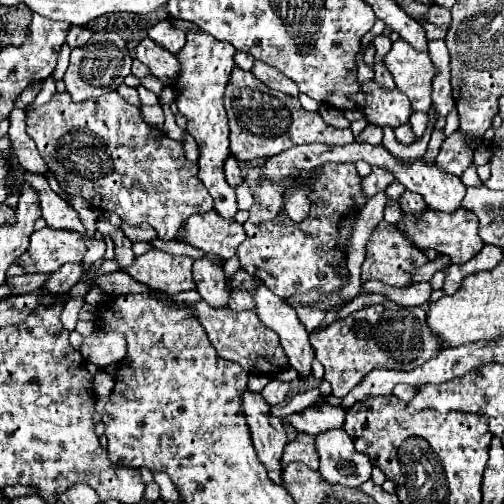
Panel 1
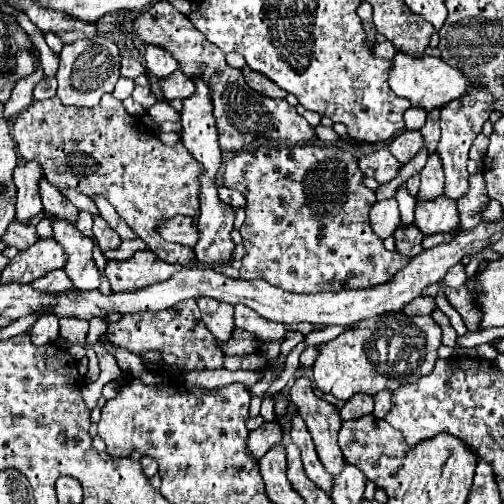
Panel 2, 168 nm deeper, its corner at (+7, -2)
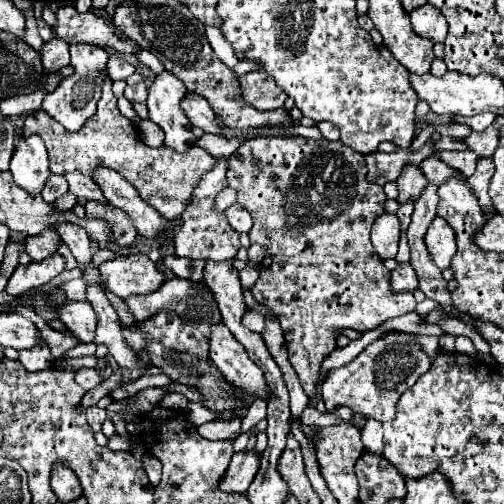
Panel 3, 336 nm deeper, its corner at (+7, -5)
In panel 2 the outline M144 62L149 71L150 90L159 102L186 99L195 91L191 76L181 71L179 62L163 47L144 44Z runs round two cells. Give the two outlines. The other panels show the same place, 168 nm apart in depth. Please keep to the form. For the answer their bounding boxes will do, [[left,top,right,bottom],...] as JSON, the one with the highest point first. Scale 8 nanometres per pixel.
[[144,44,180,102],[158,68,195,100]]

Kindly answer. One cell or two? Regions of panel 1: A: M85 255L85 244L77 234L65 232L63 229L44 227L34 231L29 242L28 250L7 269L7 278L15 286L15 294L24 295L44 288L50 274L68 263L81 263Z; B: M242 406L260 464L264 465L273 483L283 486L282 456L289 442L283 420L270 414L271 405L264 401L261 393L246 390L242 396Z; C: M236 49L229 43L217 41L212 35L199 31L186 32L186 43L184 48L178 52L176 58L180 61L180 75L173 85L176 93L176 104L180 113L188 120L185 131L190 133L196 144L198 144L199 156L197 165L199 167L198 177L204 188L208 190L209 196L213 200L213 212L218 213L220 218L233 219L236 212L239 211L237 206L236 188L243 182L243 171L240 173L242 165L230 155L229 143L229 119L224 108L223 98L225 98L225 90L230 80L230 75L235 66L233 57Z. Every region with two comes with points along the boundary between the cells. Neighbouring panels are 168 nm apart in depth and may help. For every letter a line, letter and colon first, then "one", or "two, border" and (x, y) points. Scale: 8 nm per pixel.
A: two, border (49, 274), (47, 272), (25, 273), (11, 276), (8, 279)
B: one
C: two, border (230, 155), (224, 162), (223, 171), (225, 180), (235, 189)

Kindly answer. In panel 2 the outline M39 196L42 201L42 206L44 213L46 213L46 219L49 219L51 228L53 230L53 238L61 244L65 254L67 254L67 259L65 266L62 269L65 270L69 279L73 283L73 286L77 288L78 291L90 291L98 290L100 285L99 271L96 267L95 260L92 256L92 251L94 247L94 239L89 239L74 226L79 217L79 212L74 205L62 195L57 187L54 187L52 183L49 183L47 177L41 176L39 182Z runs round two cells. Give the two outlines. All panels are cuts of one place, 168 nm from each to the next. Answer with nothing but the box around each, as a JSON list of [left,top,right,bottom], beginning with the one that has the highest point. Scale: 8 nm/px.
[[39,176,79,225],[46,214,100,291]]

